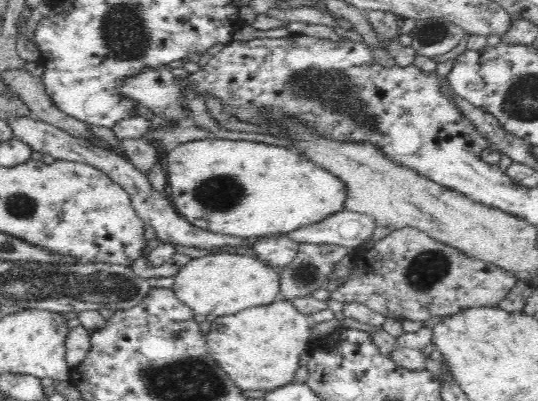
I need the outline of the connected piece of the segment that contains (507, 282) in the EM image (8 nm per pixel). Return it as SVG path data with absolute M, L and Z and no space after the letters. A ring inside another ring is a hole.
M415 227L395 229L390 235L374 243L373 247L357 253L355 271L348 278L347 283L339 285L337 290L331 291L330 299L345 302L357 302L367 305L369 309L385 315L385 319L407 321L425 321L433 316L449 316L461 313L471 307L495 307L507 293L517 285L521 277L503 268L487 263L485 260L467 256L465 252L455 247L440 243L432 239L425 231Z

